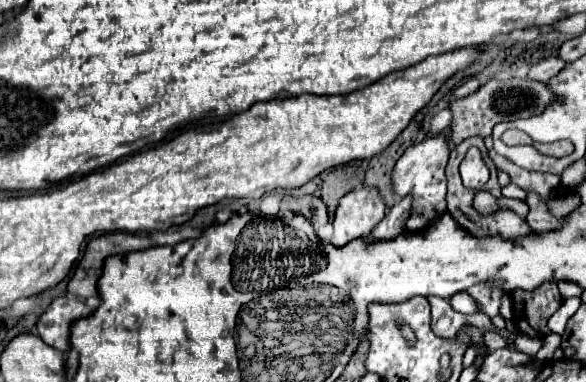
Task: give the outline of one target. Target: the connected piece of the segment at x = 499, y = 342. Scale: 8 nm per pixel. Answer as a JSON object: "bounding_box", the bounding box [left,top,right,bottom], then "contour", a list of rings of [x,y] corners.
{"bounding_box":[482,332,510,350],"contour":[[[482,332],[482,338],[484,338],[484,344],[488,346],[488,350],[496,350],[496,348],[504,348],[504,346],[510,346],[502,336],[494,334],[494,332]]]}

